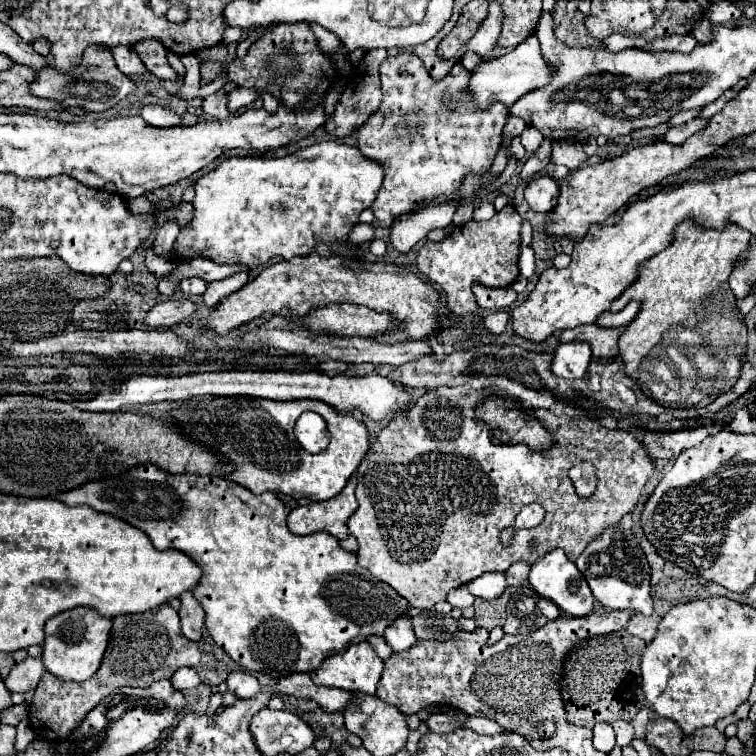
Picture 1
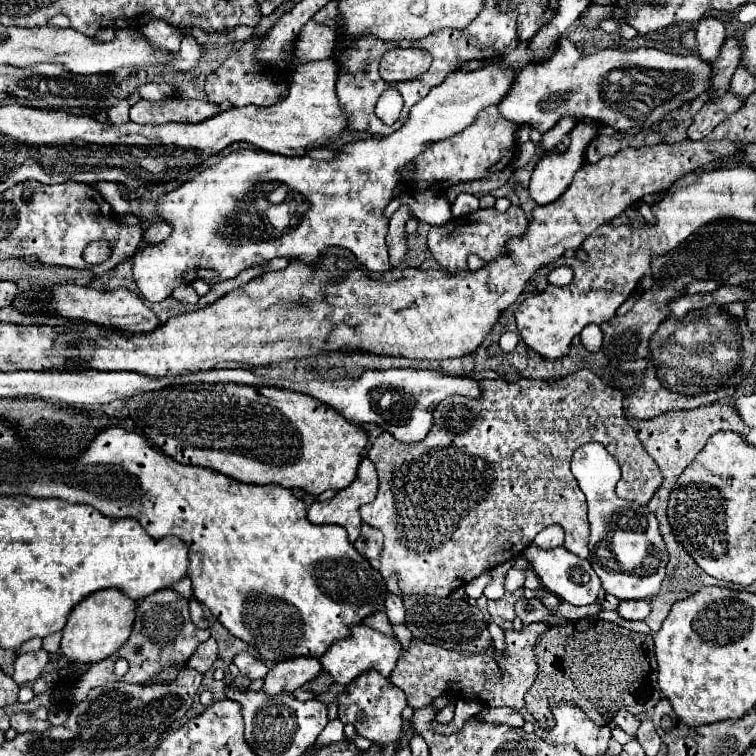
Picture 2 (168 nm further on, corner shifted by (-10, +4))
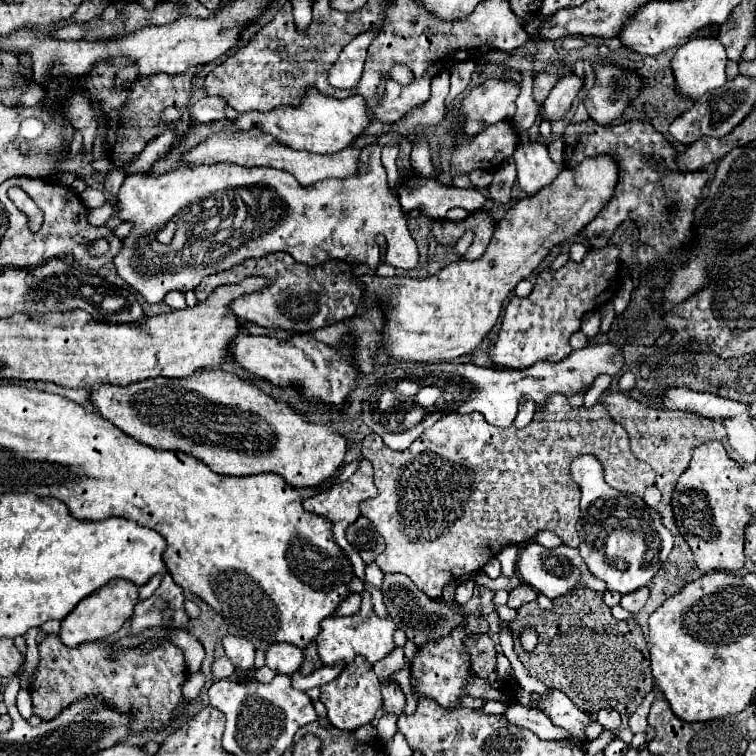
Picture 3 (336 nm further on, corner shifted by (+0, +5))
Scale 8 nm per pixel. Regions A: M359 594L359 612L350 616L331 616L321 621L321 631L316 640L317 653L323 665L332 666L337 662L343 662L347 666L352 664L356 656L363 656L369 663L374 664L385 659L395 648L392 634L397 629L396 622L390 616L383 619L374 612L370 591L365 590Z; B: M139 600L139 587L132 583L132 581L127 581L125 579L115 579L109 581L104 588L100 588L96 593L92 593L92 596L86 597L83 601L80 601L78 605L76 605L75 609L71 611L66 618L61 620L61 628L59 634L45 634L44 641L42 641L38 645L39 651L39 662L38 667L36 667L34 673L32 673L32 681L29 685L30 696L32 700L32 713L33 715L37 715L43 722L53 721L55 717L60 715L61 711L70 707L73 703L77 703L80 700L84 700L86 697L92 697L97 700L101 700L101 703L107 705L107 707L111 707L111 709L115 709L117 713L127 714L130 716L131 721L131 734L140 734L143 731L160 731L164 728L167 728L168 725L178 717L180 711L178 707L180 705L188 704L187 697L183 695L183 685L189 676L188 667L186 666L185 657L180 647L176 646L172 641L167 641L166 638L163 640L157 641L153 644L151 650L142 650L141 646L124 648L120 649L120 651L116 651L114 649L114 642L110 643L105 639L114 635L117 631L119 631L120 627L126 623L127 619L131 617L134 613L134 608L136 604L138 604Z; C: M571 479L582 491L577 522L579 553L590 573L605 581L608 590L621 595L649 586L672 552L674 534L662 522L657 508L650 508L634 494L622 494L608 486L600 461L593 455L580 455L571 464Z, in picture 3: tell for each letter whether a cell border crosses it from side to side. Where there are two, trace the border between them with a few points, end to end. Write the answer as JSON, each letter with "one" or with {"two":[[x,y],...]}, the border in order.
{"A":"one","B":{"two":[[59,634],[59,638],[68,646],[75,646],[90,640],[104,640]]},"C":"one"}

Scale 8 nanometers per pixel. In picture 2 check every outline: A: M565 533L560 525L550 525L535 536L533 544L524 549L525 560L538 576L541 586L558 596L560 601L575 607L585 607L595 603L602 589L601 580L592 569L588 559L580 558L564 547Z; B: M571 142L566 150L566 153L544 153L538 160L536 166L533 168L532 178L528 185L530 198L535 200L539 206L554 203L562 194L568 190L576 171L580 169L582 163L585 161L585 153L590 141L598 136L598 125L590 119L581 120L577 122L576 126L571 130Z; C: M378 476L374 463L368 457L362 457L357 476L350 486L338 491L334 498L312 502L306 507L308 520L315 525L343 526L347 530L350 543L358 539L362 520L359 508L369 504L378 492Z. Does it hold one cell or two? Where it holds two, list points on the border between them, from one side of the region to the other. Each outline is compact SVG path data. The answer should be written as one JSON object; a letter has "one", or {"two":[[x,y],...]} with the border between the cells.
{"A":{"two":[[533,544],[544,549],[563,546]]},"B":"one","C":"one"}

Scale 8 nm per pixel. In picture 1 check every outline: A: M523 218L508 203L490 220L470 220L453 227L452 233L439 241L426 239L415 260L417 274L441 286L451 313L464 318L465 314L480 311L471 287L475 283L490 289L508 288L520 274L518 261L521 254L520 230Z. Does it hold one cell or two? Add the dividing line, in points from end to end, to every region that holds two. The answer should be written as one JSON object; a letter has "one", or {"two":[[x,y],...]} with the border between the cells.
{"A":"one"}

